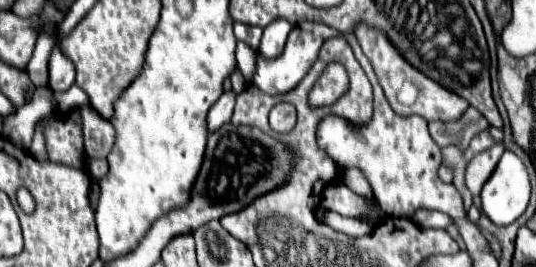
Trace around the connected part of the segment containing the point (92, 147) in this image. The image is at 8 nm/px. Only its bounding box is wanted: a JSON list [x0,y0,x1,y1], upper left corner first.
[82,106,114,158]

